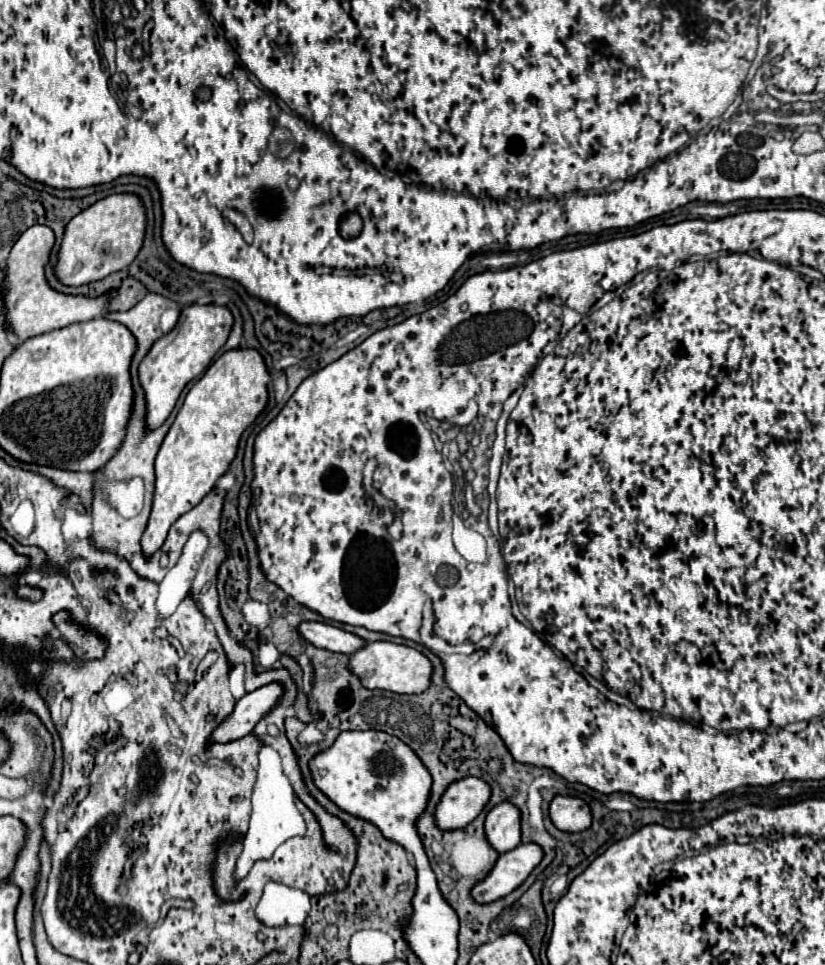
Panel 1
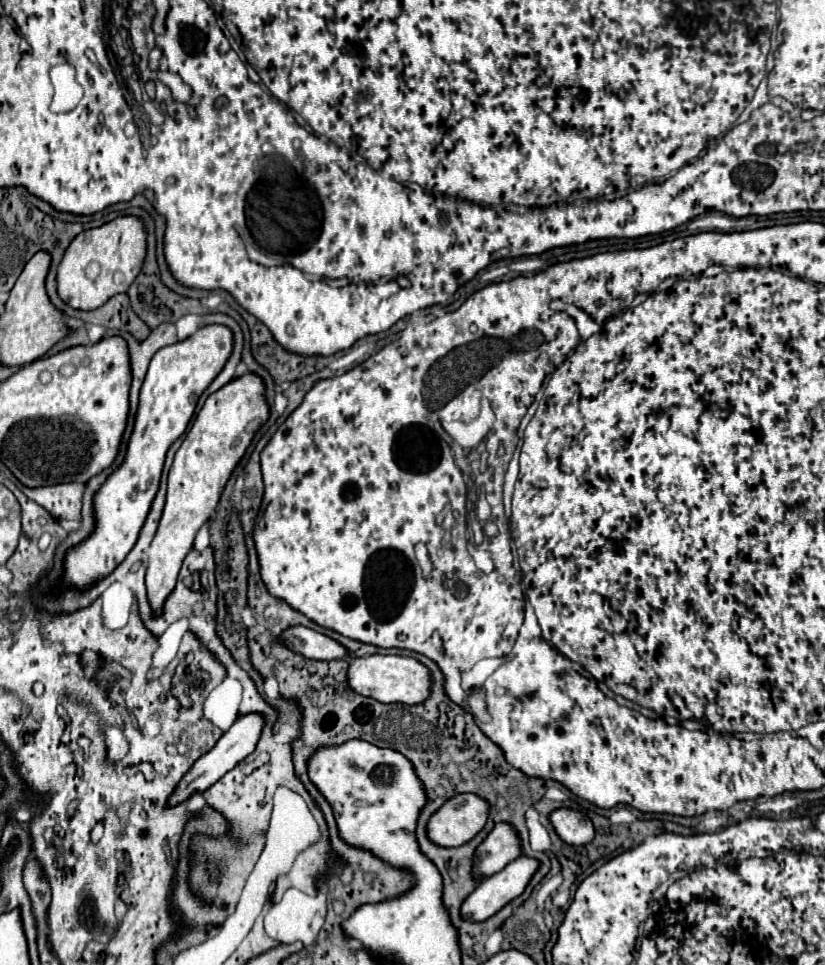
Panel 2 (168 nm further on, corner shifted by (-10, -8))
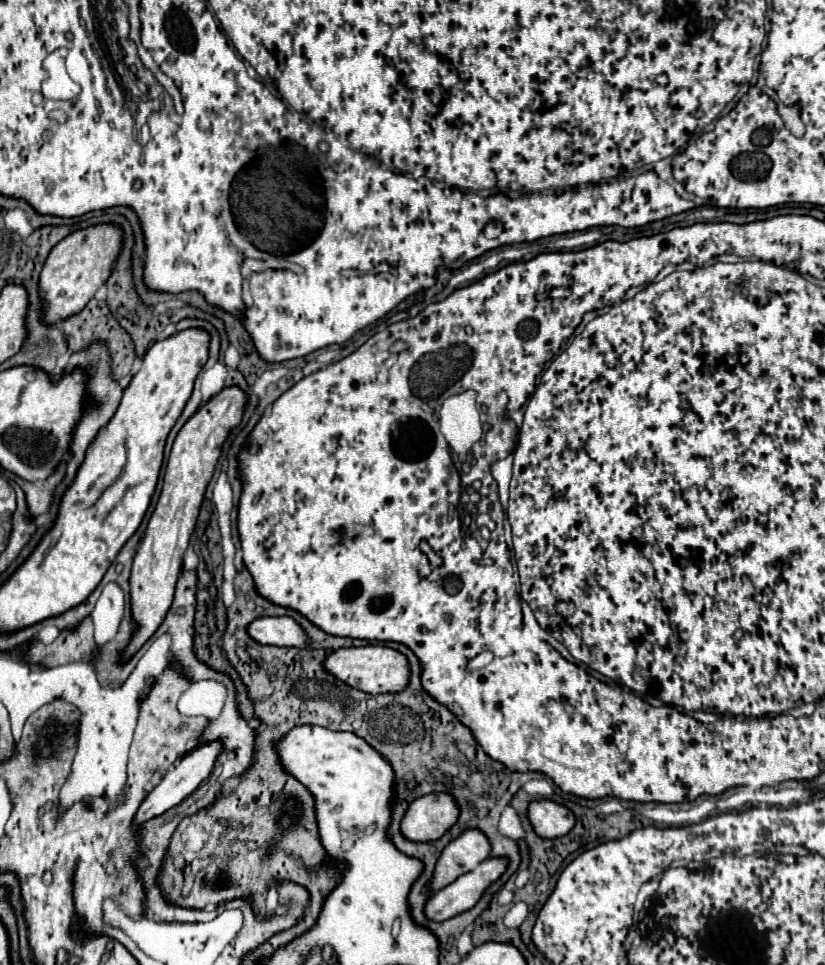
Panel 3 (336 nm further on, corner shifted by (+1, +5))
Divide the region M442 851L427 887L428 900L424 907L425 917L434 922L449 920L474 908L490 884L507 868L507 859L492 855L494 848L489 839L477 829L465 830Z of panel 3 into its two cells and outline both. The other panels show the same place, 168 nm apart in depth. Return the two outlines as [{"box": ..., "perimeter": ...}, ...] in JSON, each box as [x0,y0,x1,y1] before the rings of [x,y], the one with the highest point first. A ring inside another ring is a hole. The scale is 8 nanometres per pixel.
[{"box":[427,829,494,895],"perimeter":[[[471,829],[451,840],[442,851],[427,887],[428,895],[445,888],[461,874],[475,870],[485,858],[492,856],[494,848],[484,832]]]},{"box":[424,855,507,922],"perimeter":[[[492,855],[457,880],[428,895],[424,914],[429,920],[443,922],[474,908],[490,884],[503,875],[507,859]]]}]

